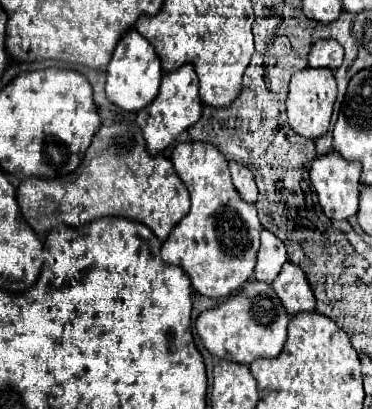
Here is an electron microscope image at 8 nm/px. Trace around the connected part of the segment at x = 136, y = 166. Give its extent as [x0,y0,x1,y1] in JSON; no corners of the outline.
[16,126,190,240]

